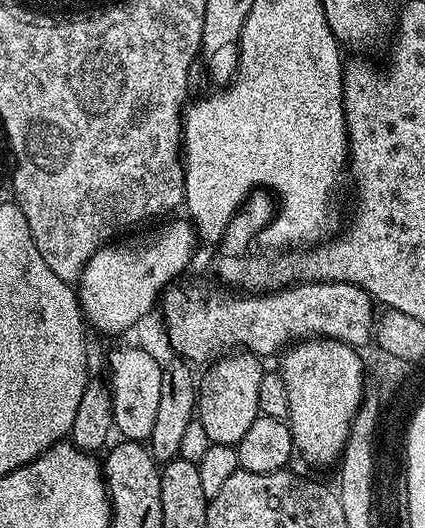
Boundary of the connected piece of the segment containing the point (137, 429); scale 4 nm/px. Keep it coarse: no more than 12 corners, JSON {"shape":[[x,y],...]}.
{"shape":[[117,348],[107,383],[113,427],[148,441],[163,364],[145,348]]}

